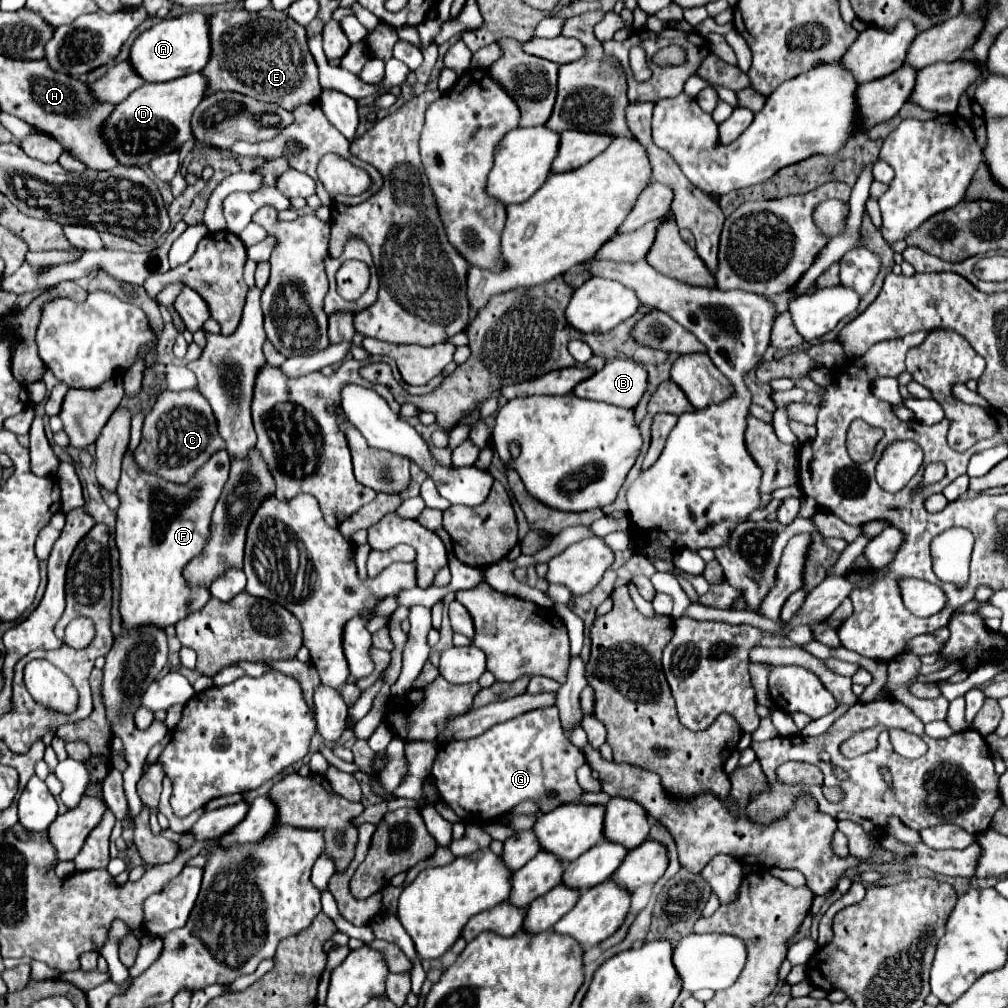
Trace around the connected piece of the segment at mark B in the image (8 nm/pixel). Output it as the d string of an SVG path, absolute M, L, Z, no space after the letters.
M614 359L590 379L576 385L574 395L582 399L604 401L624 409L632 409L642 399L648 385L648 371L628 359Z

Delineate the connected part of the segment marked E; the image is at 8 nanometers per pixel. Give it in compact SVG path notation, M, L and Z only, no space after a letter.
M246 9L220 11L210 17L210 39L212 39L212 55L202 71L208 77L206 95L216 91L236 91L258 101L276 103L286 111L312 103L320 95L318 67L314 63L312 53L308 51L306 29L302 25L296 25L296 21L288 17L288 13L276 9L262 9L256 13L248 13Z

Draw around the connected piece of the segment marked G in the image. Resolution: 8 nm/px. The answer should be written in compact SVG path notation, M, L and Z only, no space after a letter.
M544 707L522 713L520 717L506 723L498 723L478 737L466 741L450 741L442 745L434 761L434 779L442 801L446 801L460 817L488 815L490 819L498 819L522 801L534 801L536 805L540 805L542 813L548 813L562 803L576 801L580 795L584 795L584 789L576 781L576 769L580 765L582 753L564 737L558 709Z

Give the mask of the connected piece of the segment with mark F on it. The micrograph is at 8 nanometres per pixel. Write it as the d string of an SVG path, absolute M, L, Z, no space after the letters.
M126 451L122 461L122 477L118 481L118 525L116 545L120 551L120 613L126 629L138 625L176 625L180 619L202 609L210 599L208 589L188 587L182 577L182 569L194 559L206 545L210 535L212 509L228 479L230 457L226 451L214 453L206 465L202 465L192 481L184 485L172 485L156 475L144 473L134 461L134 453Z

